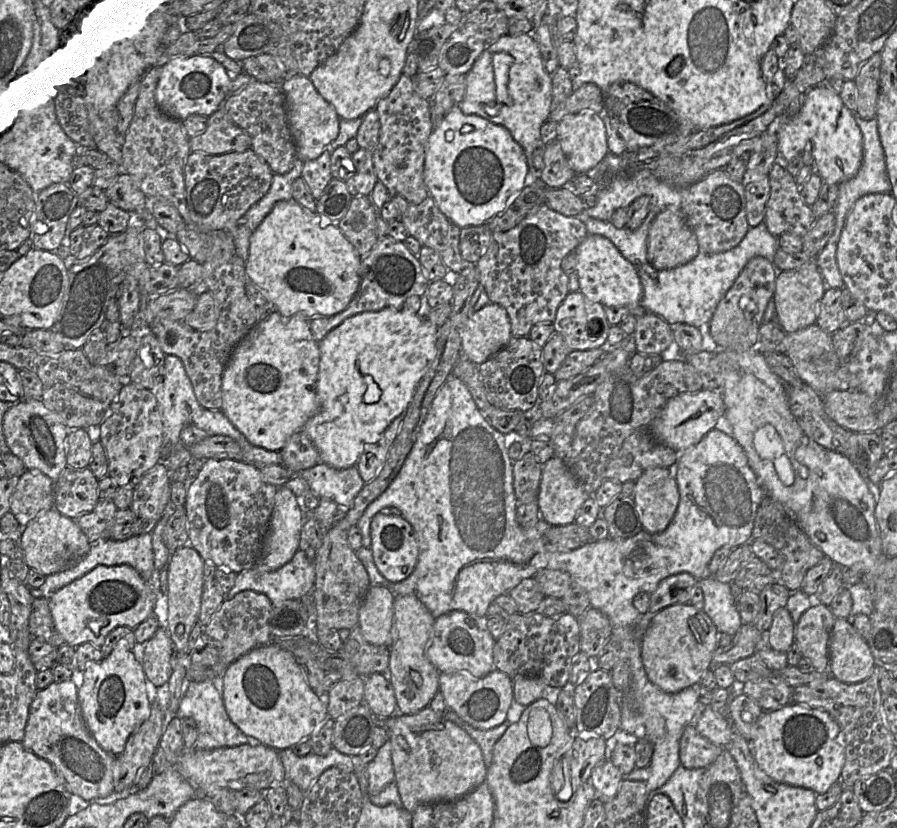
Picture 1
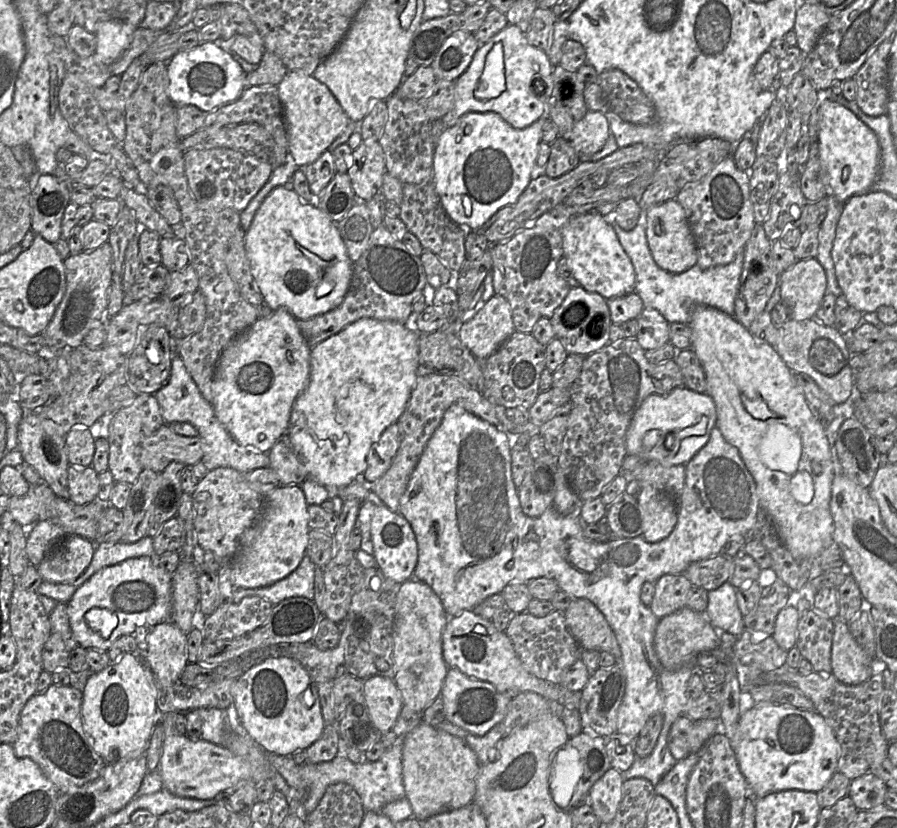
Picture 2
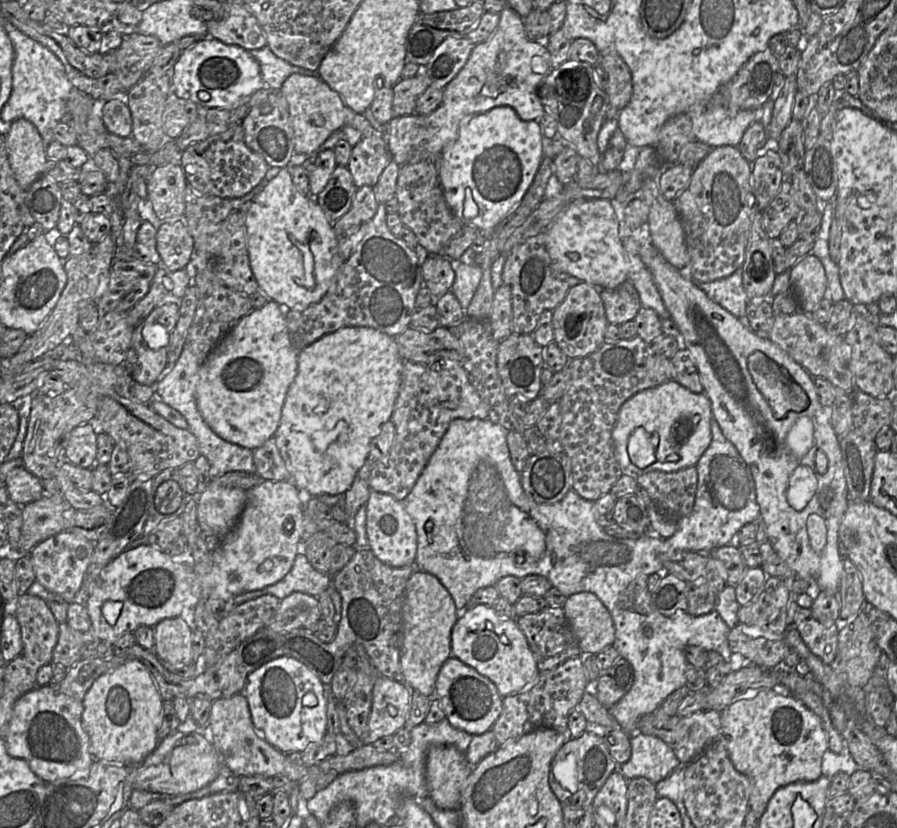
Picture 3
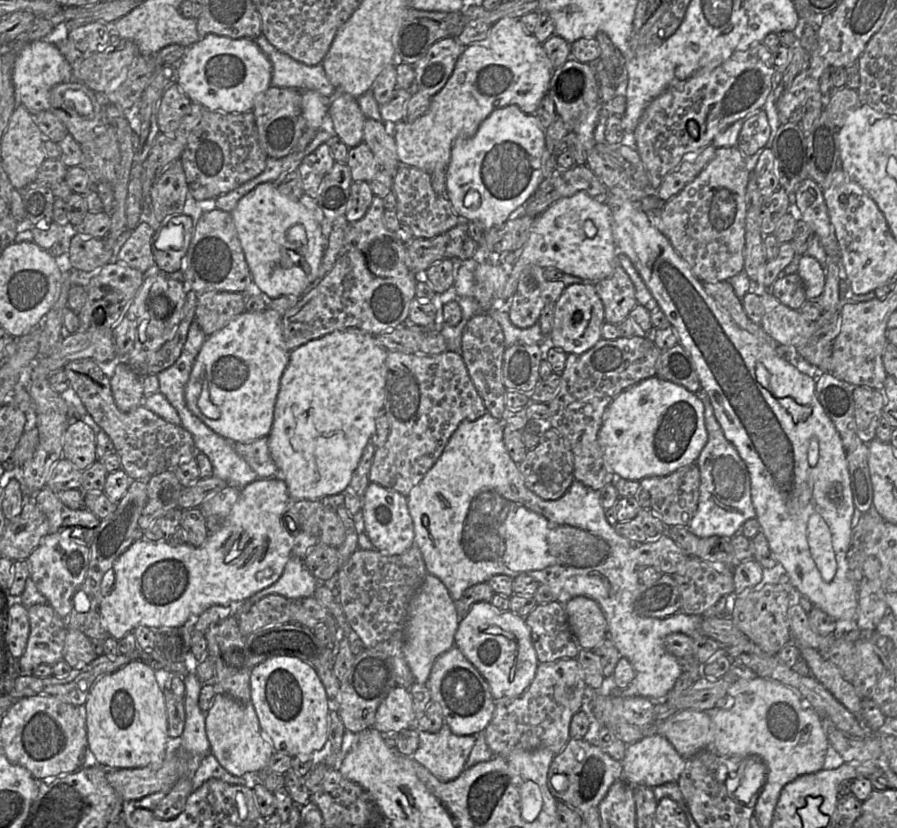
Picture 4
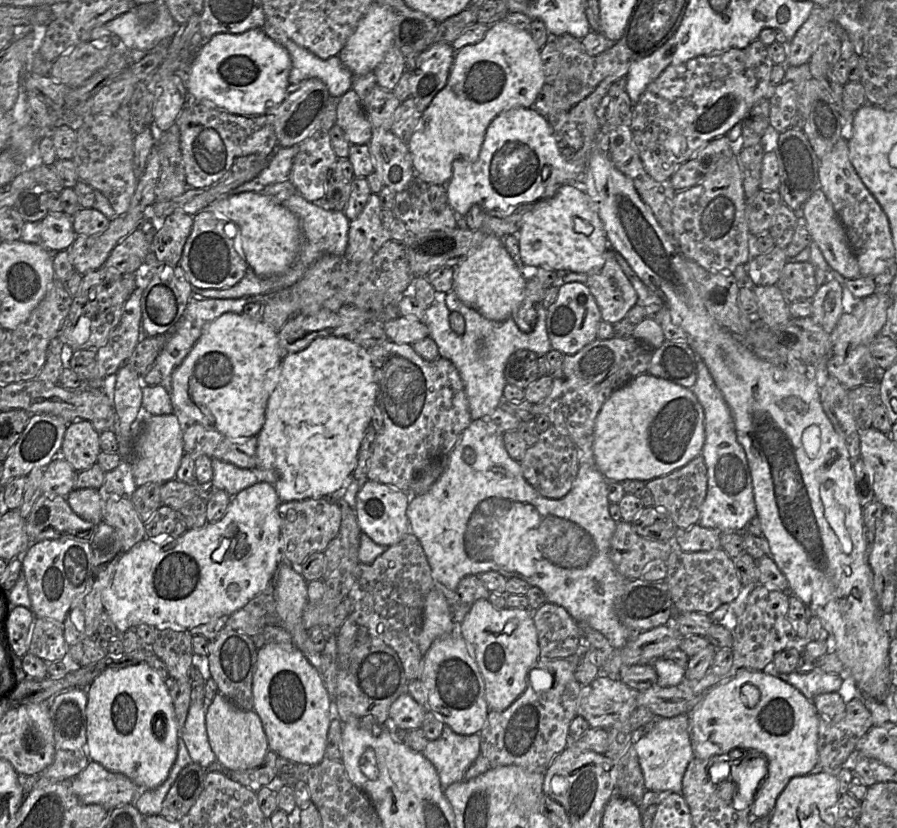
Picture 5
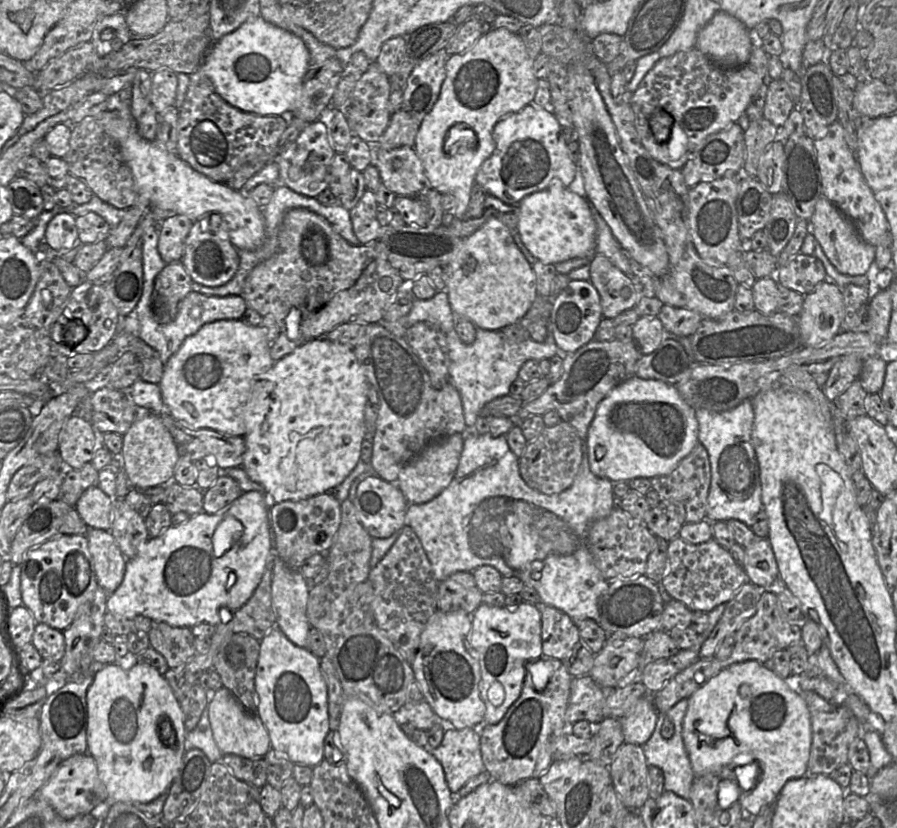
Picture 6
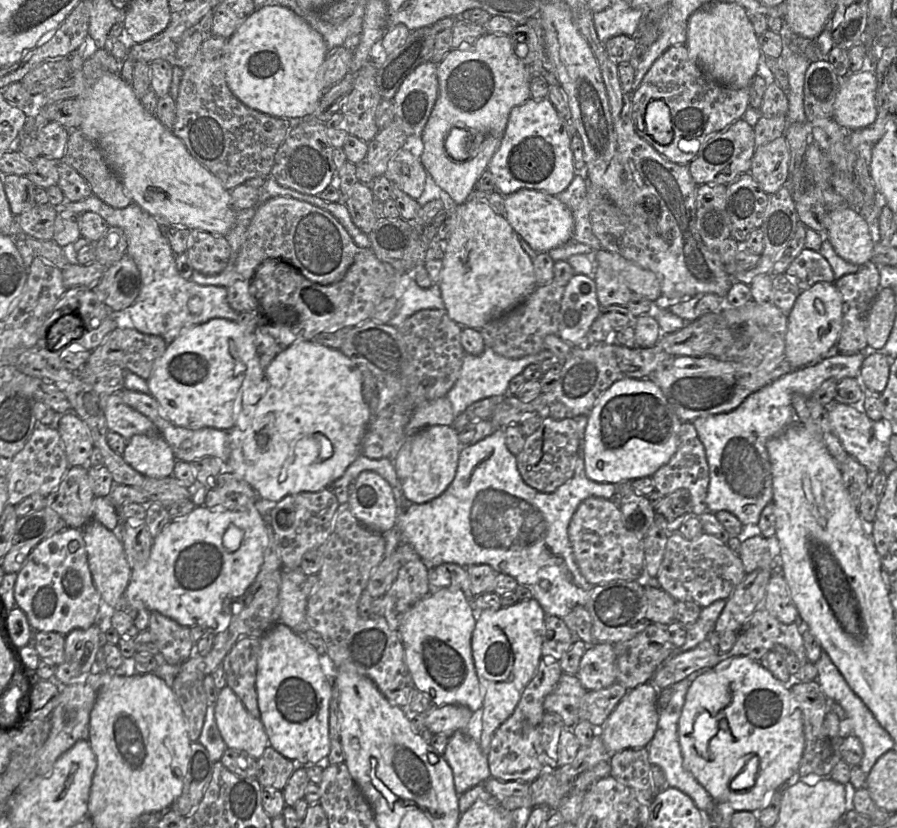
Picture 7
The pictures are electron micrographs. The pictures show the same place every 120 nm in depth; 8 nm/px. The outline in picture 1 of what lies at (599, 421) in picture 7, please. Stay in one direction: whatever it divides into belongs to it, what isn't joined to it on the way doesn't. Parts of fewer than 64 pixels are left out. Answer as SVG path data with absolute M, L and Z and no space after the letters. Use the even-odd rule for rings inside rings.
M701 389L671 398L650 424L654 437L679 454L699 443L702 438L724 419L725 404L720 391Z

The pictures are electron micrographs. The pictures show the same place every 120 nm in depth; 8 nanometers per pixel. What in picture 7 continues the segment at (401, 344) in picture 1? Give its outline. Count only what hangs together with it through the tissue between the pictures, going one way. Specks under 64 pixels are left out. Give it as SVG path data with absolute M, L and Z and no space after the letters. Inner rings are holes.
M313 341L297 342L283 347L270 365L265 368L264 378L243 393L241 409L229 434L230 457L225 470L248 483L267 504L276 504L288 495L301 492L319 492L331 489L332 484L343 476L347 468L361 455L361 442L370 424L371 411L362 396L362 375L359 367L340 350L333 350Z

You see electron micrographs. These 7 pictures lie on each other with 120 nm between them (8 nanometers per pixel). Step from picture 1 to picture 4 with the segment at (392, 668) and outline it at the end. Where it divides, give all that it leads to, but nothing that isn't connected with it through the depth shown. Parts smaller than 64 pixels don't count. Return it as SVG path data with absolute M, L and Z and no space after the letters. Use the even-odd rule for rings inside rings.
M427 574L422 585L408 605L403 654L410 670L415 677L415 682L417 683L426 684L435 660L455 645L454 636L460 619L457 615L454 602L455 601L451 599L447 588L441 582L441 580L433 575Z

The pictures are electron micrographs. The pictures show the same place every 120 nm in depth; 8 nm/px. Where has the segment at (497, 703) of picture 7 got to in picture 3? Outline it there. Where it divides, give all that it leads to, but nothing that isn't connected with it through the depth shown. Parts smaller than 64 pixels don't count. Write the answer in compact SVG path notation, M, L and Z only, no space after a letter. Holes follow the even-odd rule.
M479 604L458 613L451 633L451 651L452 656L488 678L502 698L525 690L539 678L534 654L516 618L503 618L486 605Z

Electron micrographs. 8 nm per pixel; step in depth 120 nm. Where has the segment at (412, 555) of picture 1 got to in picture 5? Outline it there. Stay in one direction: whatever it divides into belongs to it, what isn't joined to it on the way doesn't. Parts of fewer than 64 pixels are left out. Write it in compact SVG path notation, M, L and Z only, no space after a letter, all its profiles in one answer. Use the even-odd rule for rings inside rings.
M368 480L356 496L356 516L361 531L378 545L391 547L401 542L409 533L407 507L410 495L385 484Z

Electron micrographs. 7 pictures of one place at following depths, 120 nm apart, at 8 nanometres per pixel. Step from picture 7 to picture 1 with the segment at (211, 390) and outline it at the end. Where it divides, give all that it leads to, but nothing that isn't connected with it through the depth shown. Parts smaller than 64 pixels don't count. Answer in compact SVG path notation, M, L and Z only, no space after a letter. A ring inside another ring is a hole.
M273 311L266 320L257 322L244 336L244 338L235 346L225 366L222 374L221 411L252 445L262 447L270 451L280 451L293 434L303 431L303 428L308 420L319 410L319 403L316 394L316 382L319 371L320 350L319 342L313 338L312 331L310 329L310 319L311 318L307 318L302 314L295 314L288 317L281 315L278 311Z

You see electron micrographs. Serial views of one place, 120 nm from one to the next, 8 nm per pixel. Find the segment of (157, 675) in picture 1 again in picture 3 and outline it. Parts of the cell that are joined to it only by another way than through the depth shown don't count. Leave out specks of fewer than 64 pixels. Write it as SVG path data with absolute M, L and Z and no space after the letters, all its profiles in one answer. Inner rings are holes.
M181 617L166 618L154 627L154 653L170 672L193 664L192 630Z

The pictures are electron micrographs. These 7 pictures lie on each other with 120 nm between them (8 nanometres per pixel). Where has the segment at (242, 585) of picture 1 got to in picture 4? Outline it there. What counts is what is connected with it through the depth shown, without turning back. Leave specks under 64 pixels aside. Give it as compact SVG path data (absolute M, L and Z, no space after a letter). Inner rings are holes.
M291 557L282 575L273 585L234 606L232 615L237 617L239 613L248 611L252 605L270 594L281 595L289 600L313 597L318 585L319 581L306 568L304 559Z

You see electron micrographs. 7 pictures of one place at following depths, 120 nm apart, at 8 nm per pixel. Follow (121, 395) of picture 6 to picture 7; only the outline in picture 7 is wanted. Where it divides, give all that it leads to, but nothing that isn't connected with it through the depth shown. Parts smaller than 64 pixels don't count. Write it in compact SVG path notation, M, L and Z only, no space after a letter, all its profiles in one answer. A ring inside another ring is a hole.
M119 394L105 396L105 418L111 432L129 440L134 435L161 436L146 416L128 406Z

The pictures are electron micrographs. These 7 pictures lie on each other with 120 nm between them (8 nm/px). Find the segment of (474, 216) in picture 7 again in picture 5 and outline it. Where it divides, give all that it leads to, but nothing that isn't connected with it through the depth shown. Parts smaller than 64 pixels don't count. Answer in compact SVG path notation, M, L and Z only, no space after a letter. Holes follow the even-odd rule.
M488 234L476 250L454 269L452 290L462 303L475 309L487 320L501 322L509 319L519 308L525 297L527 280L506 250L503 239L496 235Z

